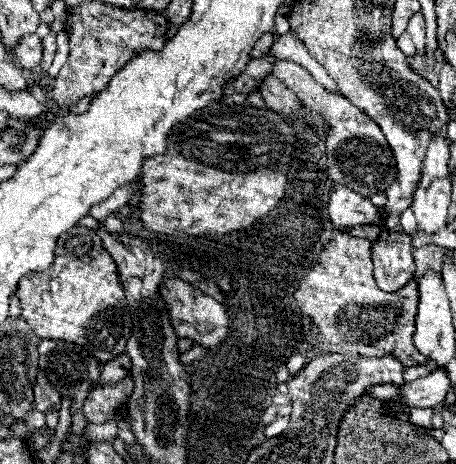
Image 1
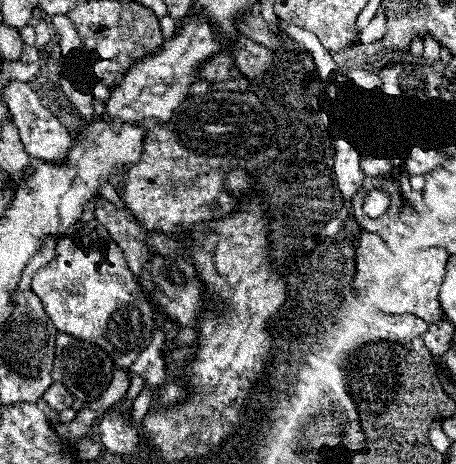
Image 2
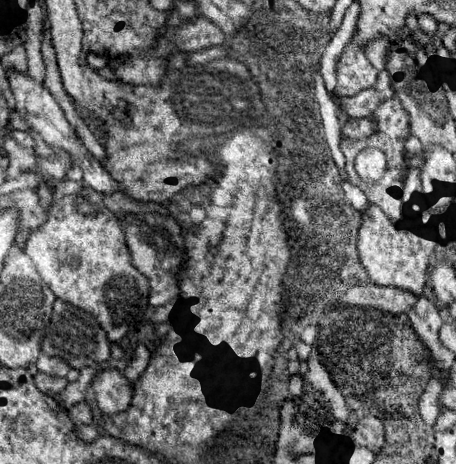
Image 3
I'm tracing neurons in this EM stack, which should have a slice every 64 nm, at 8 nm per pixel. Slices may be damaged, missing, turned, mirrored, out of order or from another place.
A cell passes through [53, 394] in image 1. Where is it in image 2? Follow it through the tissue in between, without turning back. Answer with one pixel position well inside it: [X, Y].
[58, 397]

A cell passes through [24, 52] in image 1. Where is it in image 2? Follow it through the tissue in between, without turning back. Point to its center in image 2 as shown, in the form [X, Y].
[9, 42]

